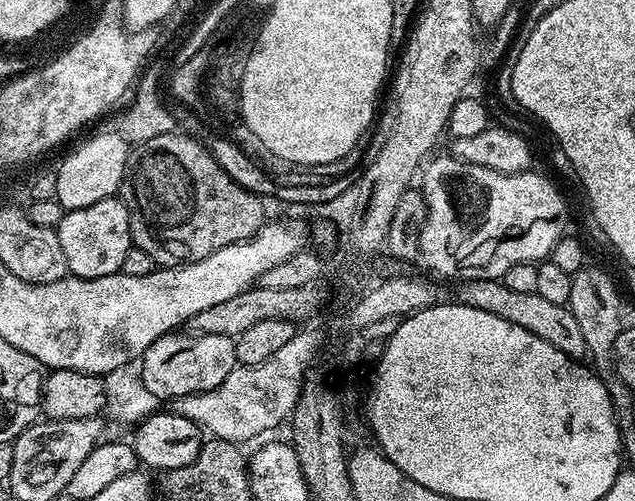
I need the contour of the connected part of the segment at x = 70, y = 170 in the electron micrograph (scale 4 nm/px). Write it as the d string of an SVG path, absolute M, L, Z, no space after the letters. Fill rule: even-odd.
M103 131L85 140L76 151L64 157L63 164L58 164L55 198L63 206L64 212L85 209L85 205L94 205L96 201L112 198L123 186L128 162L128 140L119 131Z

